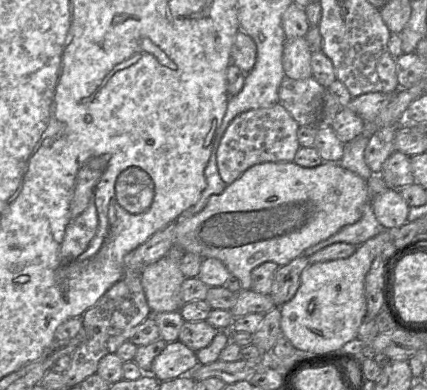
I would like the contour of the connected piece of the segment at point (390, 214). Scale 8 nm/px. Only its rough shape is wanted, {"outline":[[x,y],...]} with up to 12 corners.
{"outline":[[398,189],[379,191],[371,206],[384,230],[407,222],[410,206]]}

